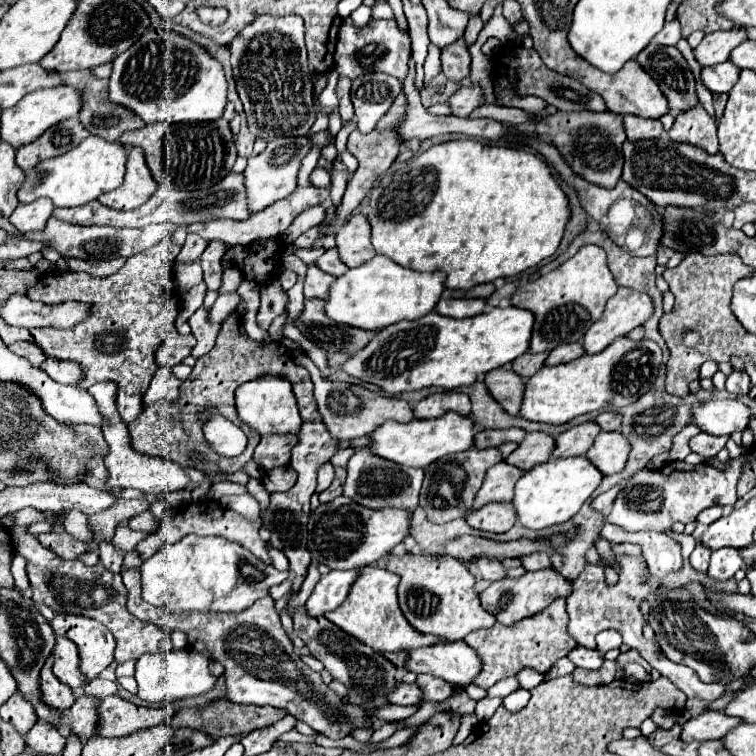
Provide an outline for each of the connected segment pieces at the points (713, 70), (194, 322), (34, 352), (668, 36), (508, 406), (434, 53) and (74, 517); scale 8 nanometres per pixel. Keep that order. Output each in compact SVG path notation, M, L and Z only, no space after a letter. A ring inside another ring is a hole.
M723 62L721 66L701 68L701 84L713 94L725 94L733 88L739 78L739 68L731 62Z
M199 308L191 318L189 318L189 326L193 336L197 339L196 346L192 349L193 356L203 356L207 354L213 346L215 346L221 324L213 324L207 320L207 310Z
M15 342L9 346L9 350L27 359L35 368L39 368L39 364L45 360L41 358L41 352L37 350L37 346L33 346L31 342Z
M671 20L663 26L663 30L657 34L657 38L653 38L653 42L661 44L661 46L677 46L677 42L681 40L681 26L679 20Z
M505 366L501 370L491 370L485 376L485 386L507 414L519 414L523 398L523 380L517 378L517 374L513 374Z
M429 44L427 60L423 65L424 69L424 85L429 86L435 76L441 72L441 51L434 44Z
M69 510L65 516L65 522L63 522L63 528L78 540L88 541L93 534L88 527L88 517L81 514L83 513L77 512L77 510Z

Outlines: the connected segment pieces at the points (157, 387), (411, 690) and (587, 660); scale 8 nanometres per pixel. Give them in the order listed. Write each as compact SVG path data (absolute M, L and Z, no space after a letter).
M159 368L151 380L151 392L153 392L153 404L159 400L173 402L179 394L181 380L177 380L169 368Z
M397 684L395 690L387 696L387 700L391 704L409 706L409 704L417 704L417 698L419 696L421 696L421 690L417 690L415 684Z
M577 646L569 658L579 666L579 668L585 668L585 670L599 670L601 664L603 664L603 658L599 654L599 650L587 650L587 648L581 648Z

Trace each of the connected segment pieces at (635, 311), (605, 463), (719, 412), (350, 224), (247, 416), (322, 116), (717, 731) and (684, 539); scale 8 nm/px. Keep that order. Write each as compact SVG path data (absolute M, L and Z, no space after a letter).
M619 288L609 298L603 316L585 332L585 354L597 354L605 350L615 338L627 336L633 328L641 326L653 314L653 302L647 294Z
M601 432L597 434L593 446L587 450L585 458L597 466L603 476L621 472L629 454L629 442L621 438L619 432Z
M707 400L691 406L693 420L697 428L701 428L707 434L721 436L731 434L735 430L745 430L751 412L749 408L739 400Z
M363 214L351 216L341 226L341 230L335 234L335 244L341 262L349 268L357 268L375 256L369 240L369 222L365 222Z
M265 374L257 380L241 384L235 392L235 406L237 406L239 418L261 434L299 432L301 422L303 422L299 416L299 410L297 410L297 400L295 400L291 382L285 378L279 378L279 376L271 376L271 374Z
M317 96L315 97L314 102L316 107L318 108L318 111L317 111L316 121L309 131L309 136L312 136L317 132L327 130L329 124L329 116L320 110Z
M703 712L697 718L691 718L683 724L683 730L681 730L679 738L683 742L719 740L739 724L741 722L737 722L737 718L729 718L721 712Z
M671 530L666 531L671 538L681 542L682 546L682 557L689 558L691 556L691 552L695 550L695 546L697 546L697 542L695 542L695 538L693 536L687 536L687 534L681 533L677 534L675 532L671 532Z

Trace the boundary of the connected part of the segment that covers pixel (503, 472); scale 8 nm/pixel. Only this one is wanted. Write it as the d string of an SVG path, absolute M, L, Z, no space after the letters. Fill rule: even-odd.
M505 462L489 468L487 476L485 476L485 482L475 496L475 502L473 502L471 510L479 510L481 506L491 504L491 502L511 502L513 486L515 486L515 482L519 480L521 474L523 472L519 468L513 468Z

